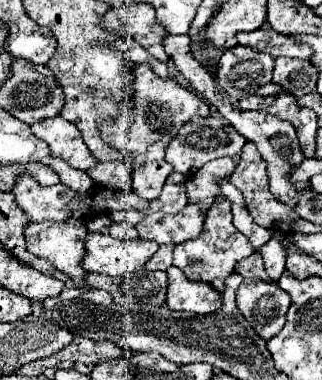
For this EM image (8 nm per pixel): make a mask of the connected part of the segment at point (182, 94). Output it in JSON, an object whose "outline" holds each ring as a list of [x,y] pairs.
{"outline":[[[128,63],[126,71],[132,75],[130,87],[134,95],[134,107],[128,113],[122,113],[120,119],[100,121],[100,137],[124,157],[124,163],[134,175],[134,191],[144,199],[156,199],[164,187],[164,181],[168,179],[168,173],[172,171],[172,165],[164,161],[164,149],[168,147],[168,141],[172,135],[176,135],[176,129],[188,121],[188,117],[208,117],[210,107],[200,97],[196,97],[194,91],[178,85],[172,79],[160,79],[146,63]]]}

